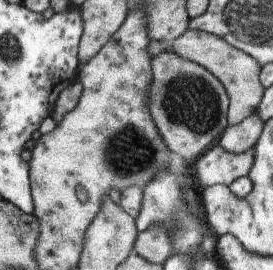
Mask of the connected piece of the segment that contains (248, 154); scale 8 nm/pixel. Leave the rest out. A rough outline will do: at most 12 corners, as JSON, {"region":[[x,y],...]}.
{"region":[[215,144],[194,163],[196,186],[246,177],[255,146],[241,153]]}

